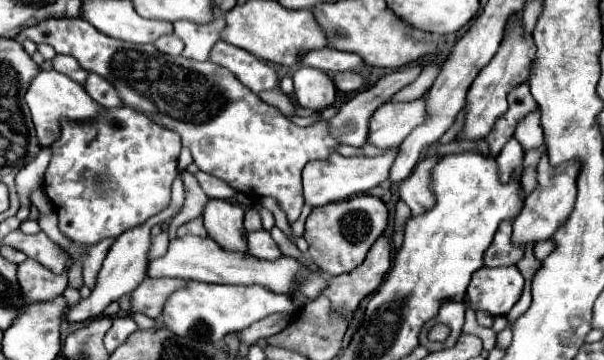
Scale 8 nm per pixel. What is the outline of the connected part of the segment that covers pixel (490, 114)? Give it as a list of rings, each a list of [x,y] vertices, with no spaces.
[[[521,23],[517,27],[507,27],[503,45],[495,53],[495,57],[479,71],[479,75],[475,77],[475,81],[467,93],[467,117],[465,117],[463,129],[459,131],[459,135],[463,139],[483,139],[491,131],[495,119],[503,113],[503,109],[507,109],[507,99],[505,99],[507,95],[501,95],[501,93],[507,93],[517,83],[523,83],[529,79],[529,69],[531,69],[533,57],[535,57],[533,39],[523,35]]]

